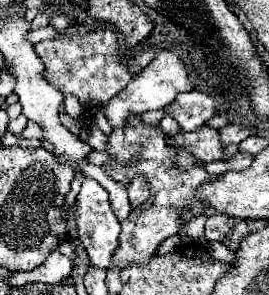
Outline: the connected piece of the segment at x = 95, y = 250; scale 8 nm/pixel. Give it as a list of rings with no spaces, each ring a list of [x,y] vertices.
[[[87,179],[87,183],[81,185],[73,217],[75,217],[75,223],[77,223],[79,239],[85,245],[85,249],[91,257],[91,263],[95,267],[103,267],[103,269],[109,267],[111,255],[117,249],[117,237],[119,237],[121,227],[119,227],[119,221],[111,207],[109,193],[95,179]]]

